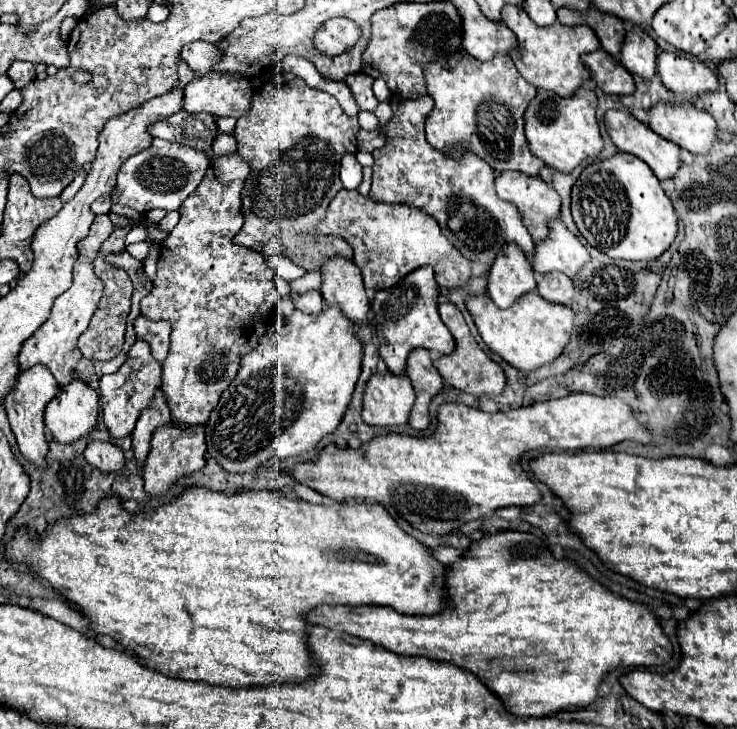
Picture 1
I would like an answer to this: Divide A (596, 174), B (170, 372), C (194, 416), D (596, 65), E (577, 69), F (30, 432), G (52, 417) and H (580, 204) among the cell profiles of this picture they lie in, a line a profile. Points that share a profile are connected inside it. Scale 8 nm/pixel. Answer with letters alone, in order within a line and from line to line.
A H
B C
D
E
F
G

